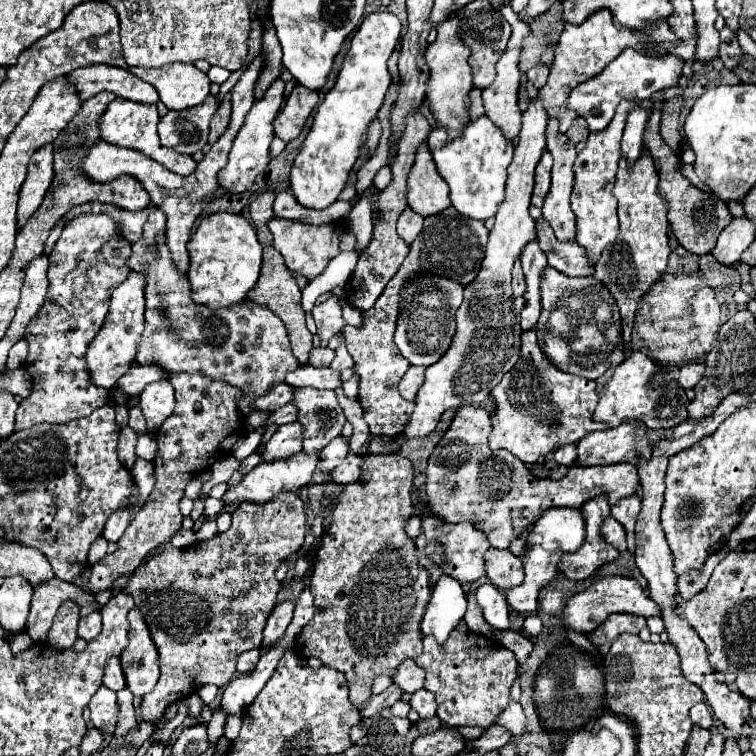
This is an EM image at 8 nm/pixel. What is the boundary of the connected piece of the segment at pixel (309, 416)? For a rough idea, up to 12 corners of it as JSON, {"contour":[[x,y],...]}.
{"contour":[[295,390],[303,450],[341,434],[345,414],[333,390]]}

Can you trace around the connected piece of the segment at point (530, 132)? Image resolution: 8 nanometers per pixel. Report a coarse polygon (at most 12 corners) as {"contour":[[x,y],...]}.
{"contour":[[545,108],[523,112],[505,200],[457,332],[425,370],[407,438],[483,404],[521,356],[511,268],[529,216]]}

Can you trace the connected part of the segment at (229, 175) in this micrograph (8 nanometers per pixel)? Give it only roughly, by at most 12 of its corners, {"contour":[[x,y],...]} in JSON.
{"contour":[[279,76],[245,116],[219,184],[245,192],[271,160]]}

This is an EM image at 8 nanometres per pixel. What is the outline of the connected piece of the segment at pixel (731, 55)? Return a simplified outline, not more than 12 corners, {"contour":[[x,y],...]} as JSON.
{"contour":[[721,30],[719,58],[733,70],[743,58],[737,36]]}

